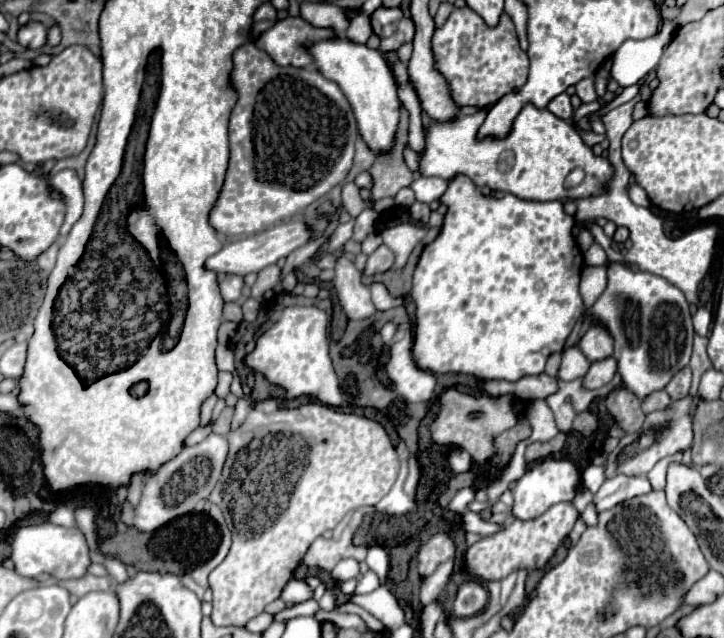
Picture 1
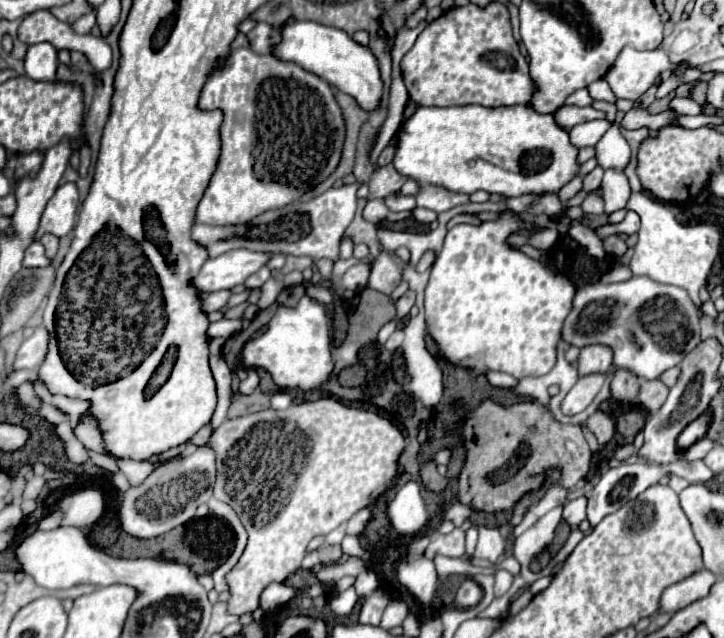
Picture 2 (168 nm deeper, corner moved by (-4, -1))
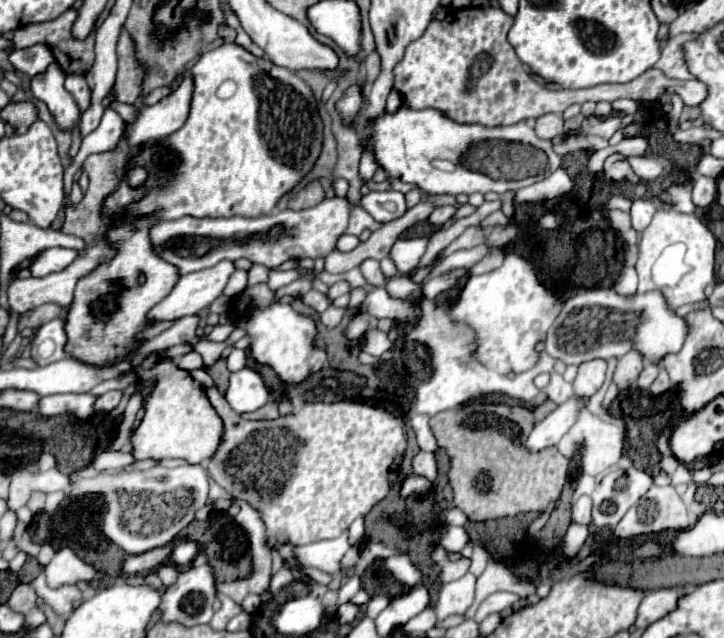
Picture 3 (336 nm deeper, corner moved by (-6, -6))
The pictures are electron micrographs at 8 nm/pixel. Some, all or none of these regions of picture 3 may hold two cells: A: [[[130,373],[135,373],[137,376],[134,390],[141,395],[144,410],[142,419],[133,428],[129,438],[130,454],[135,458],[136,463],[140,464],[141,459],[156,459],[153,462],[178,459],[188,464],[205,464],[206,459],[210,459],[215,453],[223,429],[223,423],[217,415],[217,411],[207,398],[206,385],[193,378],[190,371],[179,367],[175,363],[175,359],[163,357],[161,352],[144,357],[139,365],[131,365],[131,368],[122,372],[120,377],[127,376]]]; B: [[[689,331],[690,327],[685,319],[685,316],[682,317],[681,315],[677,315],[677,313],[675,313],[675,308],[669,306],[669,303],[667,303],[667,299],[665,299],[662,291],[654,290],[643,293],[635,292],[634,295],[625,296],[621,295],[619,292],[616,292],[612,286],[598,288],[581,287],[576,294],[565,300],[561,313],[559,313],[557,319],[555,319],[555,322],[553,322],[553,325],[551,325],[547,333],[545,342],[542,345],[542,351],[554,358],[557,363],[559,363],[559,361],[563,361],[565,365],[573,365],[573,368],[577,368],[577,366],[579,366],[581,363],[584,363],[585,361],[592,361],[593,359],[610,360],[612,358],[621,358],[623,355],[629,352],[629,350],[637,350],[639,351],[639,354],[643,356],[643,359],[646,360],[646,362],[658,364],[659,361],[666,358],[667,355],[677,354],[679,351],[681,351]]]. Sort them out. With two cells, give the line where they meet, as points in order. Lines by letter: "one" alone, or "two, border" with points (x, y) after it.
A: one
B: one

